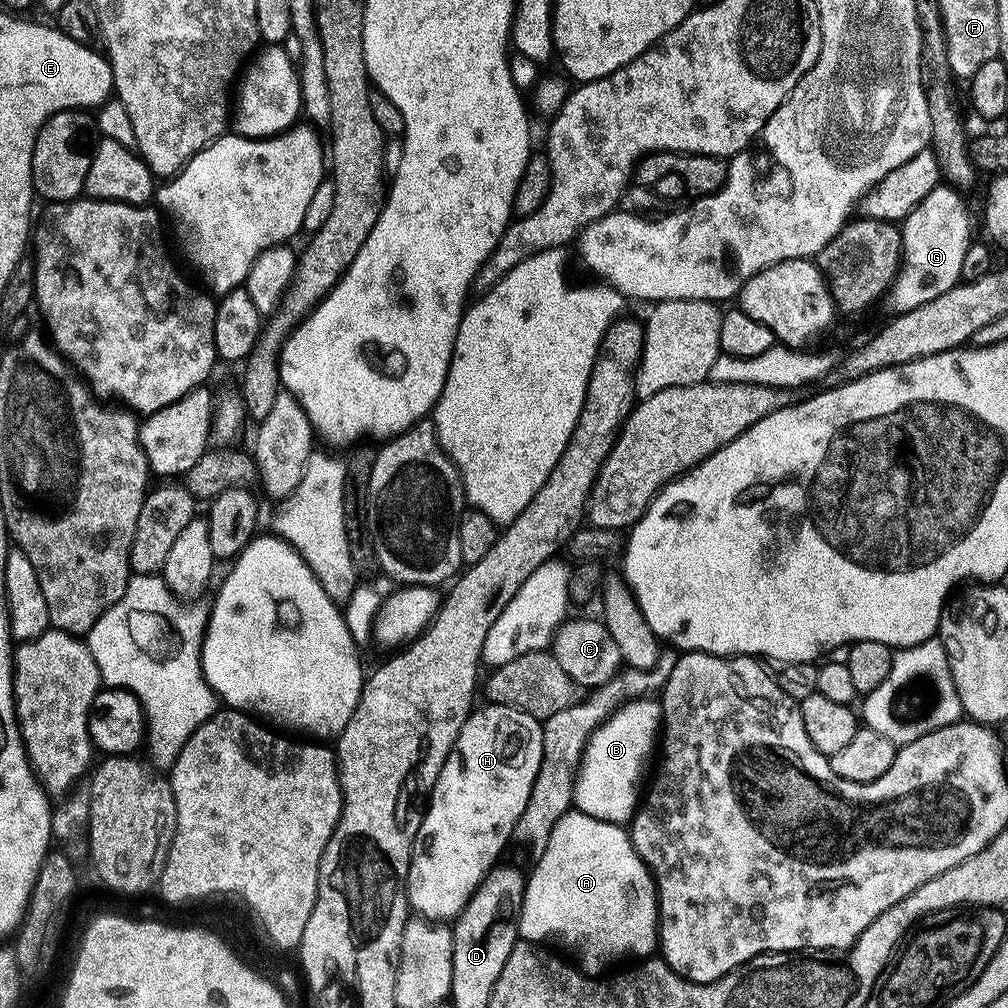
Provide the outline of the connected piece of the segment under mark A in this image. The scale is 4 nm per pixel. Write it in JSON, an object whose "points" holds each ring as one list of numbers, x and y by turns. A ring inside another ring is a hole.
{"points":[[573,810,567,816,562,817,543,856,539,857,536,870,532,876,527,879,524,890,524,904,520,907,520,935,529,944,538,944,541,946,556,946,552,944,565,944,568,948,576,948,575,959,578,961,578,967,586,976,600,978,605,975,604,972,611,964,616,964,619,960,624,960,633,952,639,958,652,958,657,955,658,945,660,943,660,893,656,886,656,877,648,868,648,864,640,855,636,853,636,847,632,844,631,835,621,825,607,824,604,821,596,821,588,817,586,813]]}

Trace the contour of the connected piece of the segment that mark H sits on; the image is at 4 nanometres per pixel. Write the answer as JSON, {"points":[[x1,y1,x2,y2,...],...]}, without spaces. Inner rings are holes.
{"points":[[497,704,484,706,481,712,480,709,473,711,472,716,466,722,466,726,462,726,462,734,458,738,446,766,442,766,442,774,438,778,432,799,428,801,428,810,424,814,422,830,412,847,412,865,408,879,408,903,414,906,415,911,416,908,420,911,417,913,423,919,431,922,455,922,459,920,460,915,466,910,466,906,474,898,476,891,482,886,484,879,492,873,493,868,501,863,500,855,507,850,508,843,510,845,513,843,518,822,522,818,522,814,526,814,526,806,530,806,530,796,534,794,534,784,538,782,538,774,542,770,543,762,544,725,541,721,535,720,533,716,525,712]]}

